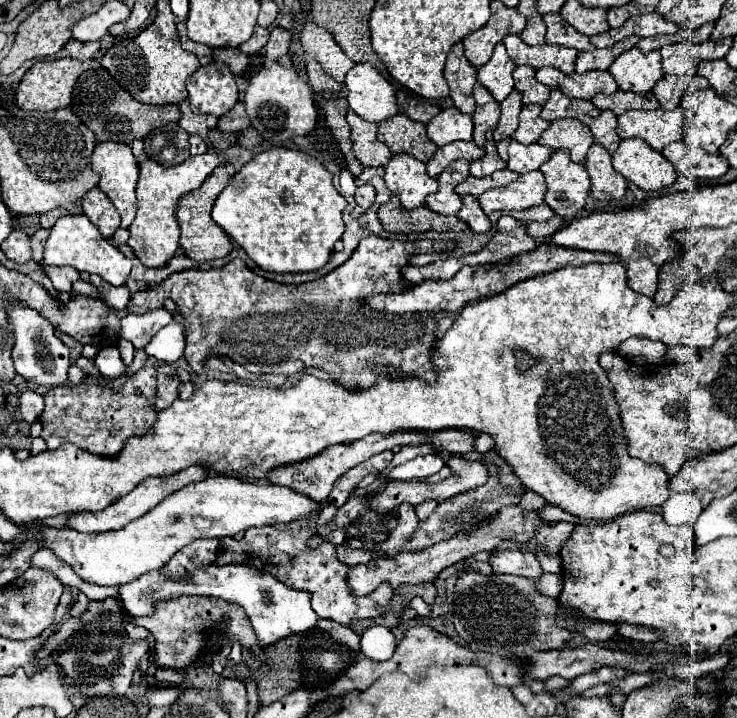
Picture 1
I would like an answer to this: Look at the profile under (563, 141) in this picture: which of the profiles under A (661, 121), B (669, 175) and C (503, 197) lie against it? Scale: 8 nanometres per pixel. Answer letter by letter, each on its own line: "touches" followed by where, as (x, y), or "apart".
A: apart
B: apart
C: apart

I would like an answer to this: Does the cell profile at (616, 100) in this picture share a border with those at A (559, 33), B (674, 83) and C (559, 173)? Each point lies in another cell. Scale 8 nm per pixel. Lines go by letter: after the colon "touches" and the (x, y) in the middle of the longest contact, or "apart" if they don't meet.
A: apart
B: touches (655, 99)
C: apart

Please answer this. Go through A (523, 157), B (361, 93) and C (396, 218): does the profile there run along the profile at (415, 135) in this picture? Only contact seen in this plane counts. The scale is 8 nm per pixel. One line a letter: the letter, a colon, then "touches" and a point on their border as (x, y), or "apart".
A: apart
B: touches (388, 117)
C: apart

